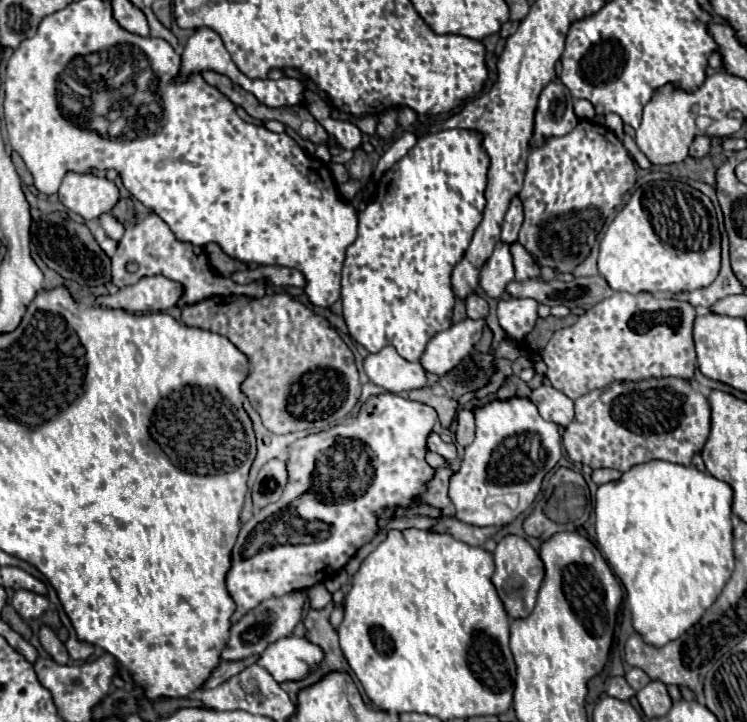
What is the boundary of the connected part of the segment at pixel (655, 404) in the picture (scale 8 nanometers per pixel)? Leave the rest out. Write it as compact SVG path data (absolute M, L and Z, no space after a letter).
M666 377L666 379L644 379L644 381L622 381L612 383L604 389L594 389L580 399L574 401L576 405L576 417L566 427L562 439L568 457L574 463L590 465L592 469L618 469L628 471L634 465L648 463L654 459L670 461L678 465L690 465L692 457L702 451L702 447L708 441L712 415L710 415L710 403L708 399L696 391L690 381L680 377Z

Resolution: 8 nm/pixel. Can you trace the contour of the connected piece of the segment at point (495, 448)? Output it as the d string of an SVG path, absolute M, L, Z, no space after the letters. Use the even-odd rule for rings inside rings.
M510 397L504 401L494 399L484 407L476 407L474 417L476 439L464 449L460 469L450 477L448 497L456 507L456 519L468 525L508 525L534 503L546 473L560 461L562 439L558 425L544 421L528 397ZM506 493L516 493L520 497L520 505L516 509L484 505L486 497Z

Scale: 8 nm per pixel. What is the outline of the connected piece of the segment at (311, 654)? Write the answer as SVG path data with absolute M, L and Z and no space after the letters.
M284 637L266 647L260 665L278 681L304 681L324 661L324 649L306 637Z

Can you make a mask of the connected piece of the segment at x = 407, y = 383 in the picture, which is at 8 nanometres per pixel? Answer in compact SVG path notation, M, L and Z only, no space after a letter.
M392 345L364 359L364 371L372 383L390 393L422 389L428 385L426 369L420 363L410 363L396 353Z

